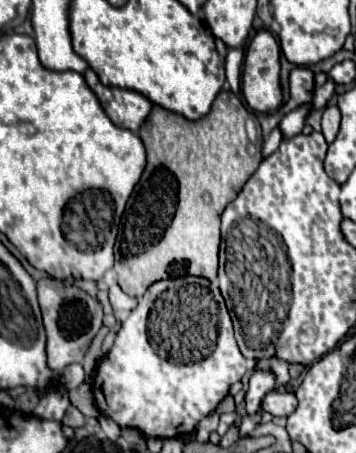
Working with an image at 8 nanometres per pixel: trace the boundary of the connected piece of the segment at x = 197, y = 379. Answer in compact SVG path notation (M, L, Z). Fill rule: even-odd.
M177 277L155 283L141 297L139 305L123 321L111 351L101 359L93 377L93 395L103 415L111 417L119 427L139 429L145 437L179 437L193 433L195 425L215 411L229 393L231 383L245 375L245 357L233 337L231 317L219 287L203 277Z

